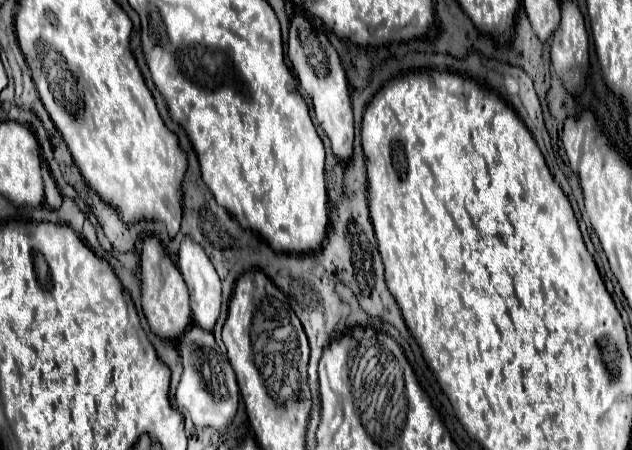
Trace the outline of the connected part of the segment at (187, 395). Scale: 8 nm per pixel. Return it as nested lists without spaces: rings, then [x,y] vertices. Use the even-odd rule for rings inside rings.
[[[197,324],[191,326],[179,338],[179,352],[183,358],[183,376],[177,388],[177,404],[183,412],[187,412],[197,428],[211,426],[211,428],[225,428],[233,422],[237,408],[239,408],[239,386],[235,380],[235,372],[229,360],[221,354],[213,332],[199,328]]]

